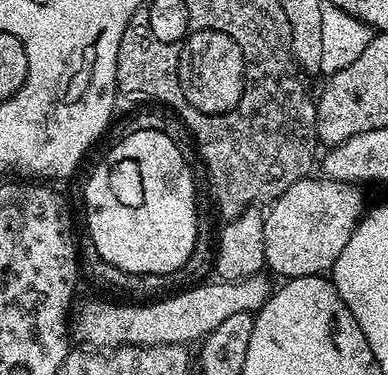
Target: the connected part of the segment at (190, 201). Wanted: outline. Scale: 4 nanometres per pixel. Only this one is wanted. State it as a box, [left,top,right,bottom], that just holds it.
[85,130,199,276]

